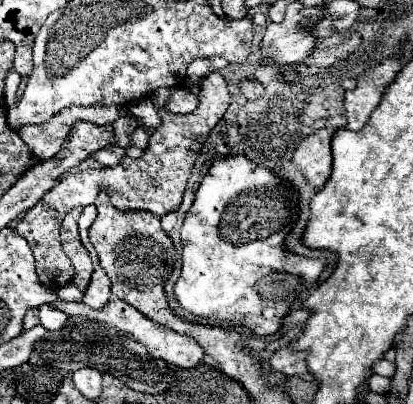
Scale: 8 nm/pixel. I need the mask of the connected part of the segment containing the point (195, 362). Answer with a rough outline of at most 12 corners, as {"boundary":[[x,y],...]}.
{"boundary":[[110,300],[100,310],[82,302],[52,302],[134,334],[152,356],[194,368],[204,350],[192,336],[148,320],[134,306]]}

